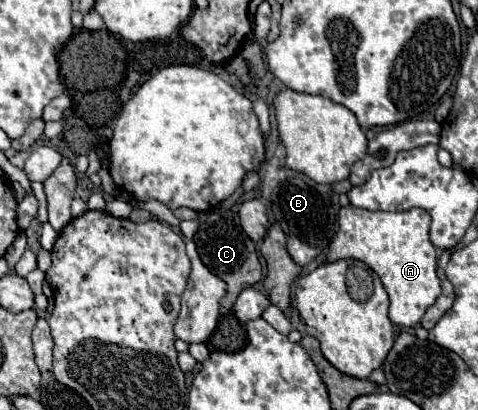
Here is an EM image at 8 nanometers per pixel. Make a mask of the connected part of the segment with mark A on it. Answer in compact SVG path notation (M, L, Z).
M353 205L343 207L343 219L335 239L329 245L327 261L357 259L367 263L381 279L389 295L389 319L399 327L415 327L423 313L441 295L441 285L435 275L437 253L429 241L429 215L421 209L403 213L367 211Z

